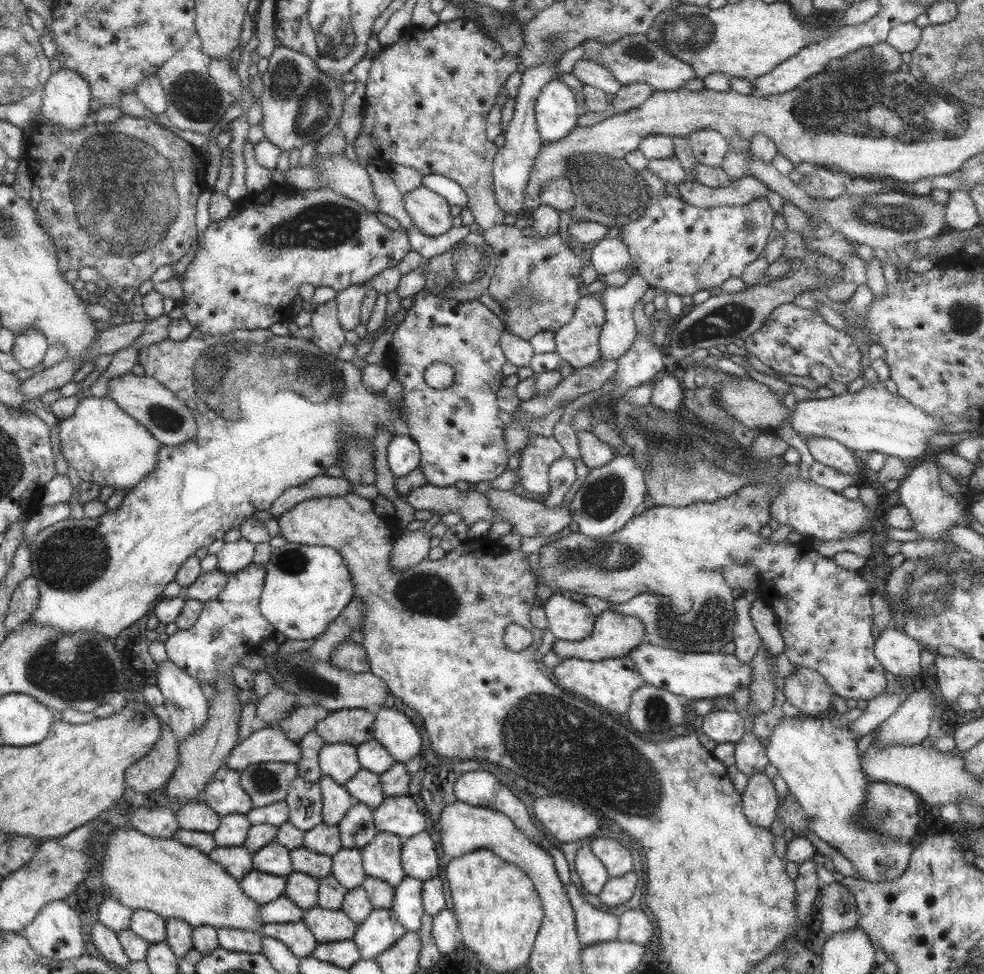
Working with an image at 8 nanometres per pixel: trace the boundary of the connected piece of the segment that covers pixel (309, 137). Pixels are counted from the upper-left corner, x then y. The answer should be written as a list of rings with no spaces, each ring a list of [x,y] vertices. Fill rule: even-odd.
[[[285,46],[275,47],[267,62],[261,78],[263,92],[257,100],[263,113],[259,126],[264,138],[281,150],[290,151],[327,136],[342,113],[345,95],[339,82],[321,74],[315,61],[306,54]]]

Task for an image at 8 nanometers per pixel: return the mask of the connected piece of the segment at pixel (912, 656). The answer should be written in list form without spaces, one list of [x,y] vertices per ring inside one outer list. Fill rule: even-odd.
[[[895,626],[884,628],[876,640],[874,656],[883,668],[904,684],[916,684],[919,678],[918,641]]]

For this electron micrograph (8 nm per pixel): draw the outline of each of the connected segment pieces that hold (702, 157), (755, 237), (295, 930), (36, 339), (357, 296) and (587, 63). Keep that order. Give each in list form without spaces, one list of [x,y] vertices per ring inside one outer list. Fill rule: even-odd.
[[[699,129],[687,135],[688,145],[697,163],[719,167],[728,151],[727,138],[713,129]]]
[[[661,193],[651,196],[644,211],[634,221],[623,225],[619,236],[632,262],[635,262],[636,273],[648,287],[661,288],[677,296],[691,296],[700,290],[720,287],[729,278],[740,278],[749,264],[760,256],[768,242],[767,235],[772,229],[774,213],[765,197],[755,198],[739,206],[697,208],[667,193]],[[743,225],[751,225],[751,232],[742,230]]]
[[[302,920],[291,923],[264,924],[259,931],[263,937],[273,937],[282,942],[295,958],[309,956],[318,944],[313,933]]]
[[[31,329],[18,334],[12,355],[23,368],[35,368],[39,362],[43,362],[49,348],[47,336],[37,332],[37,329]]]
[[[355,285],[337,291],[334,298],[337,322],[345,333],[355,330],[355,326],[361,322],[361,307],[362,301],[366,297],[366,291],[367,289],[363,285]]]
[[[579,59],[571,68],[573,75],[581,85],[588,85],[602,90],[605,94],[613,94],[619,90],[619,82],[615,81],[614,74],[609,73],[595,60]]]

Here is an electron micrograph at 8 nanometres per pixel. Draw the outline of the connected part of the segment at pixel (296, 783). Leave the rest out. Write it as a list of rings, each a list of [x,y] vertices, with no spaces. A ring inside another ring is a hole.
[[[296,778],[291,784],[284,800],[287,805],[287,823],[305,833],[321,824],[321,792],[317,782],[309,783]]]

